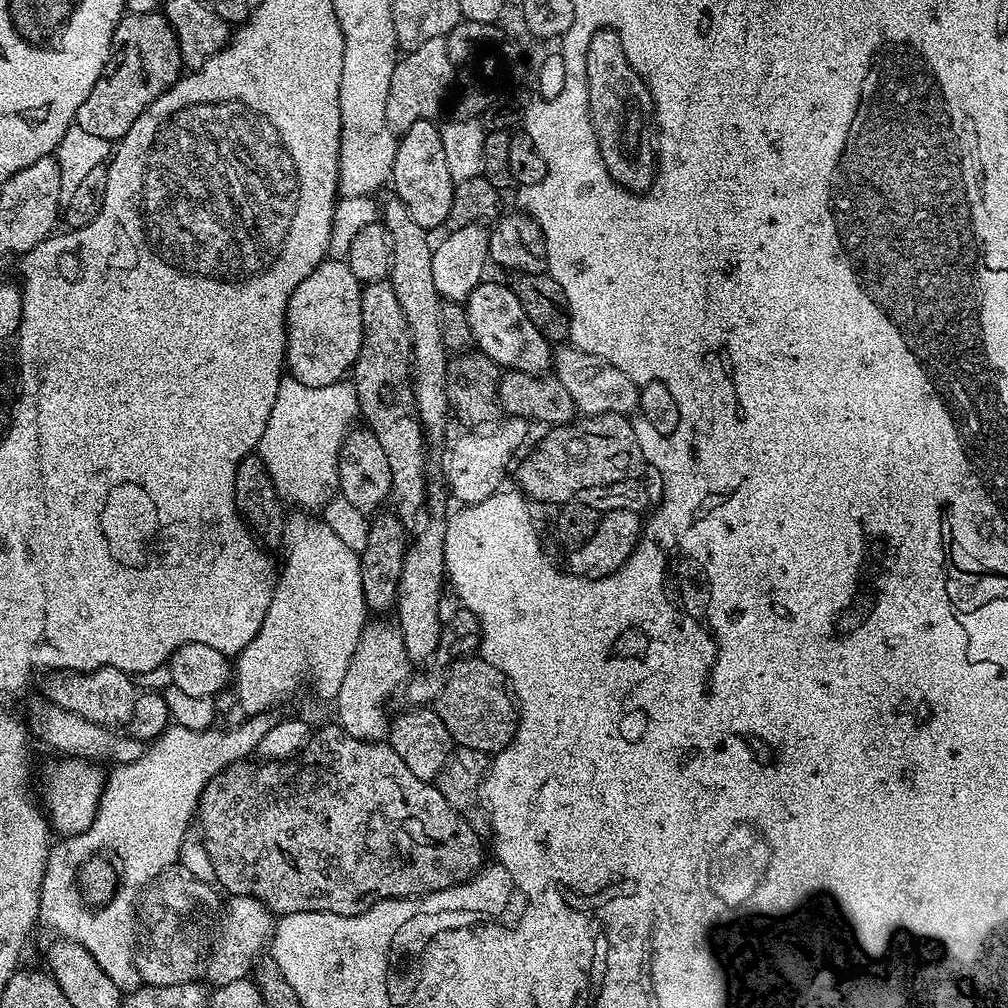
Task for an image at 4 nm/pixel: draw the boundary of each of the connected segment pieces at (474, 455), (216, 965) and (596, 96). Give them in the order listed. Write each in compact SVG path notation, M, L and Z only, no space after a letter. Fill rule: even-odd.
M504 418L491 426L472 430L452 448L448 456L448 488L461 505L480 504L495 492L501 491L504 475L508 472L508 463L512 455L520 448L529 425L520 418ZM501 423L501 424L500 424ZM524 424L525 425L524 425ZM493 427L493 428L492 428Z
M232 896L227 901L228 917L218 924L220 937L212 948L212 957L206 960L206 976L213 980L213 985L229 984L245 979L251 973L255 963L269 947L274 931L274 916L268 907L249 896Z
M611 30L595 32L588 43L586 54L586 82L588 83L588 112L592 115L592 125L604 166L623 188L636 194L643 194L652 187L656 175L654 144L650 139L650 117L653 115L652 96L644 80L630 66L618 34Z

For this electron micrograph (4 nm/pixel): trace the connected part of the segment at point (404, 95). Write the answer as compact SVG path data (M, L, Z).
M430 38L422 46L405 51L396 61L396 69L390 78L390 94L386 94L386 118L393 132L403 134L414 122L432 120L440 112L440 103L452 84L454 66L450 54L446 54L444 38Z

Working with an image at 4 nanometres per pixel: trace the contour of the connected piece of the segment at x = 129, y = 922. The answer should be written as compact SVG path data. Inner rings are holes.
M269 710L262 713L258 713L257 716L249 716L243 722L237 732L223 732L219 726L211 726L202 730L192 730L183 728L181 725L173 723L171 726L164 729L155 740L151 741L150 747L147 749L145 755L138 759L138 761L132 764L123 764L117 767L116 773L112 777L108 776L106 783L100 794L100 805L96 808L96 817L92 825L84 832L79 832L77 836L66 836L56 841L48 849L48 868L44 872L44 878L42 880L42 890L40 891L40 914L39 919L42 924L50 928L57 937L65 938L78 942L85 948L90 955L94 958L94 962L98 962L98 966L102 966L102 970L106 970L106 978L110 978L110 982L114 984L116 988L121 990L131 990L141 983L140 971L136 969L136 954L138 951L138 908L137 900L138 893L147 888L157 876L160 876L163 872L169 871L177 863L176 859L180 856L180 847L184 844L184 835L188 832L188 823L193 823L196 815L196 803L200 800L200 795L204 787L208 785L208 779L212 776L217 776L222 769L227 768L228 765L237 763L241 758L248 758L251 752L255 753L259 749L262 738L266 738L266 734L270 734L270 730L274 730L274 726L279 724L280 720L278 716L275 716L275 711ZM104 852L113 852L116 855L115 863L118 865L118 872L120 875L121 884L116 889L115 896L108 901L107 904L97 907L93 910L86 905L84 898L80 895L80 885L78 883L78 873L83 868L86 861L93 859L97 854L108 854Z

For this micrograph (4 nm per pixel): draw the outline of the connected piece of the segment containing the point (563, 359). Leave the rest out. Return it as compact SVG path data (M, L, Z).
M566 346L557 347L554 352L554 375L562 382L562 386L566 386L570 398L574 398L577 413L584 416L597 416L608 412L628 414L631 413L631 408L633 411L639 405L640 393L637 381L630 379L609 360L583 352L577 346L562 347Z

